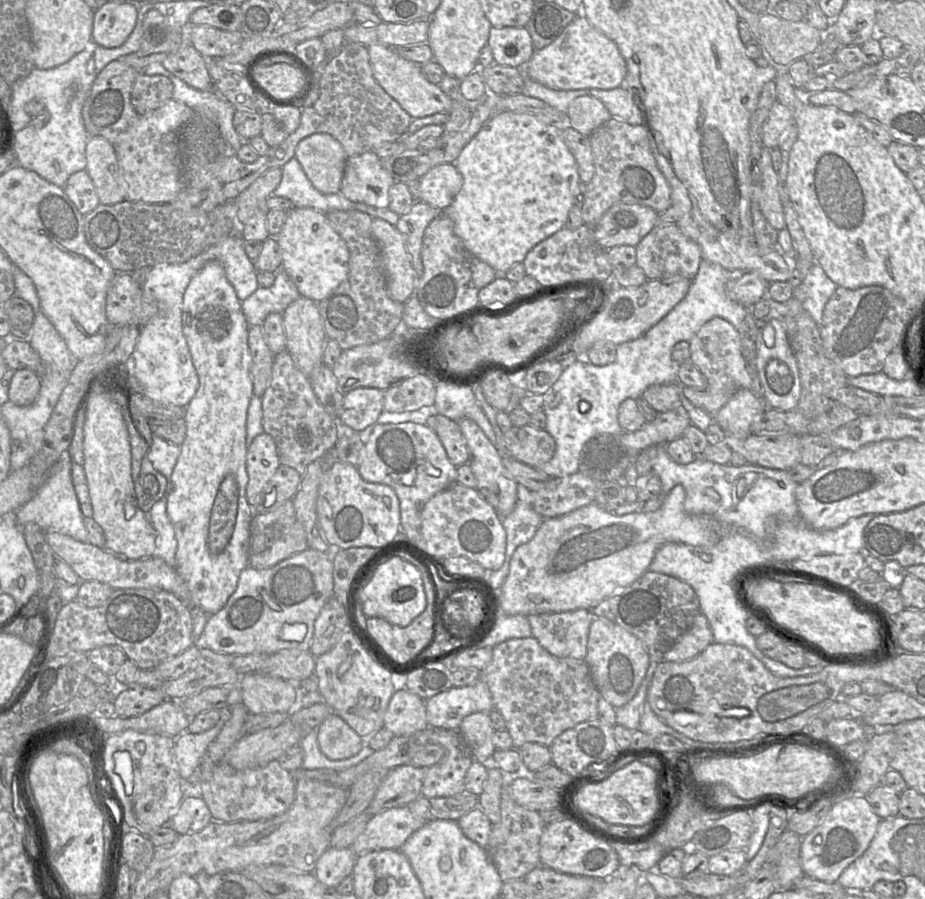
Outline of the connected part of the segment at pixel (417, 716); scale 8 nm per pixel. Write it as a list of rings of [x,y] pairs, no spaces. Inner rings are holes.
[[[398,688],[385,712],[383,728],[393,736],[407,736],[427,727],[425,701],[405,688]]]

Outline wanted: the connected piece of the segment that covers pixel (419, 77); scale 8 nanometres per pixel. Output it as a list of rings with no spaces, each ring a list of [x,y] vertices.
[[[374,44],[367,47],[371,69],[377,83],[412,118],[421,118],[436,113],[450,113],[453,101],[436,84],[430,83],[422,74],[420,65],[402,58],[394,48]]]

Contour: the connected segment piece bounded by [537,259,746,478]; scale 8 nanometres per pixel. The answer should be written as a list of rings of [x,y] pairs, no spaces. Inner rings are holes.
[[[702,259],[698,273],[691,281],[684,299],[641,337],[617,345],[616,359],[613,363],[595,366],[585,357],[581,357],[566,364],[559,379],[543,395],[543,411],[547,418],[545,430],[555,440],[556,450],[553,457],[537,469],[550,478],[562,478],[578,472],[584,445],[590,439],[600,435],[618,437],[625,432],[618,422],[618,408],[624,400],[640,398],[644,390],[651,385],[678,383],[676,363],[672,359],[672,349],[678,342],[689,342],[706,322],[715,317],[723,318],[739,329],[746,317],[746,307],[727,296],[726,285],[730,279],[731,273],[728,270],[717,263]]]

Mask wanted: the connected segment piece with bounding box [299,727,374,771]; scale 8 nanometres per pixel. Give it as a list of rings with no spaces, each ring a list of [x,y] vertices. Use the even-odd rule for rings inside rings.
[[[314,727],[304,735],[299,743],[304,751],[304,759],[301,767],[303,769],[330,769],[342,771],[358,765],[374,753],[363,741],[363,748],[358,754],[345,760],[330,760],[319,749],[317,743],[318,729],[318,727]]]

